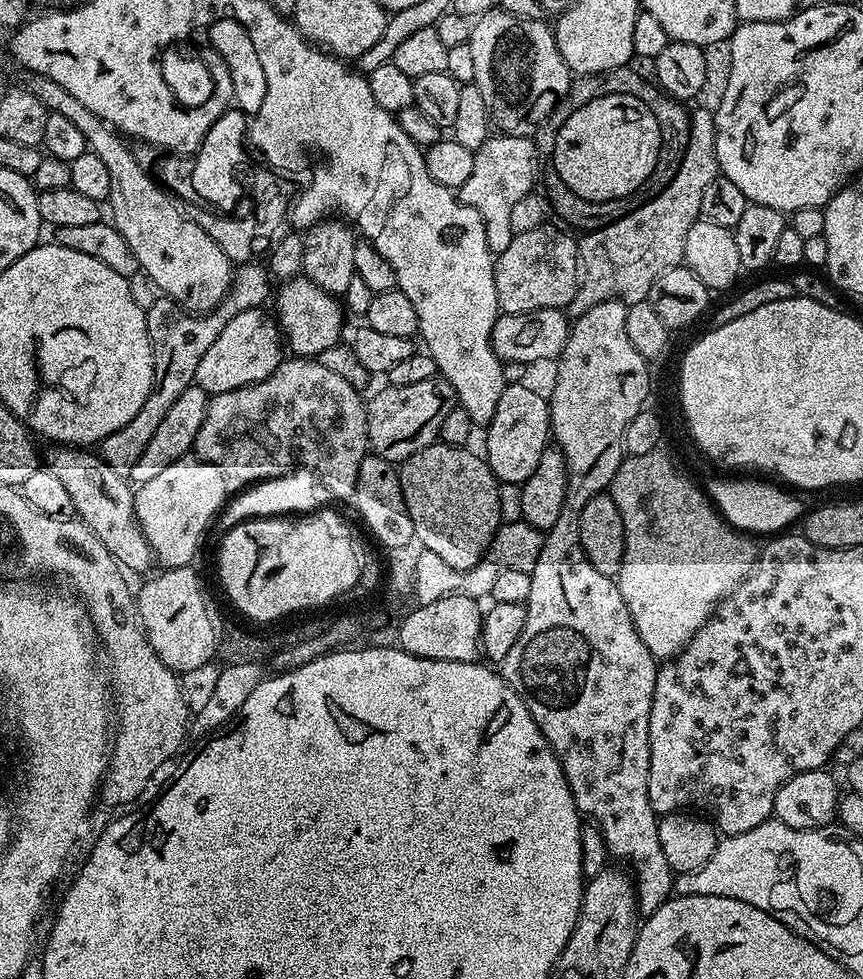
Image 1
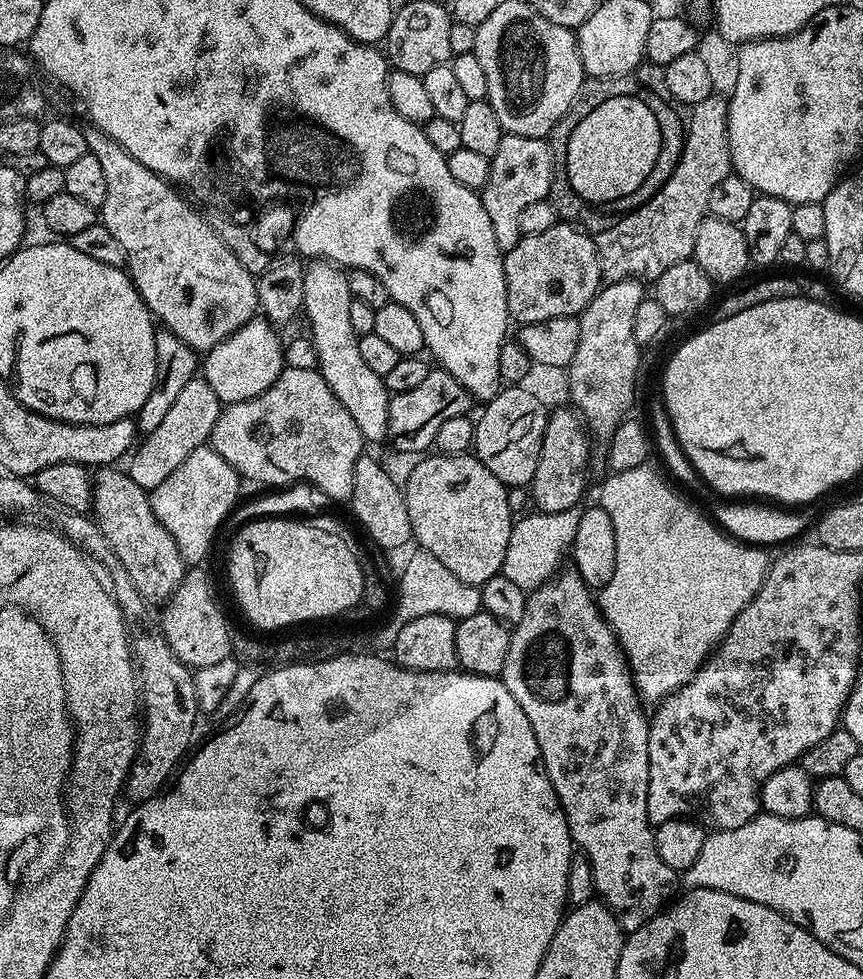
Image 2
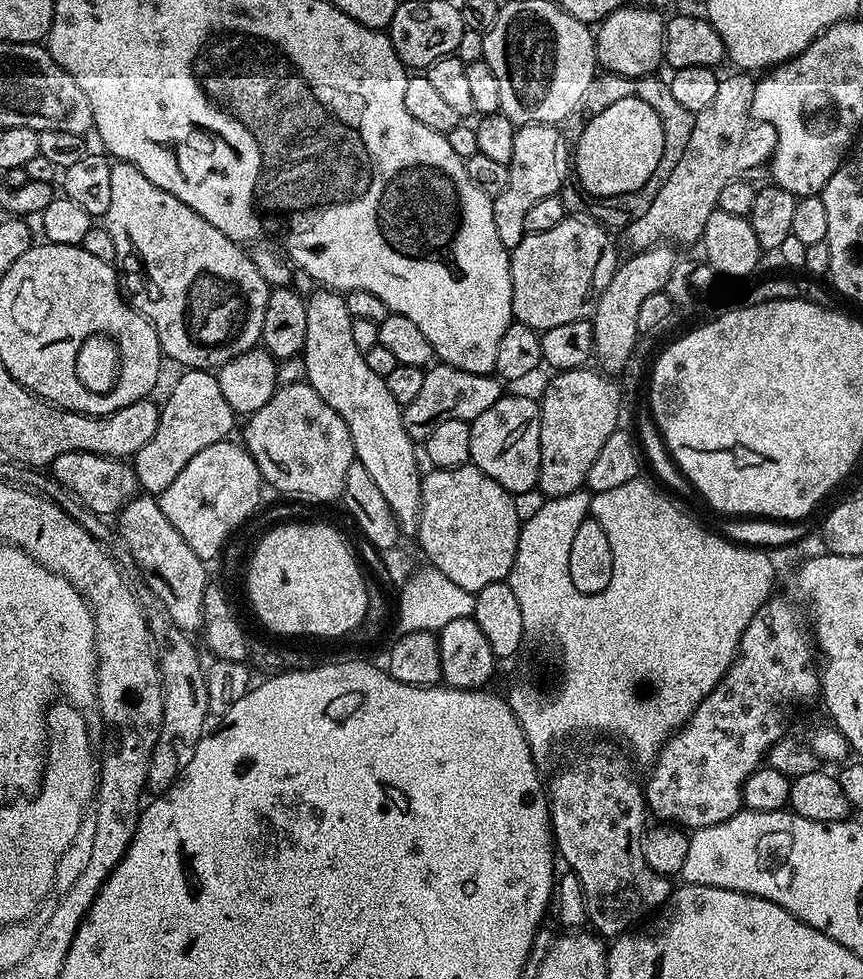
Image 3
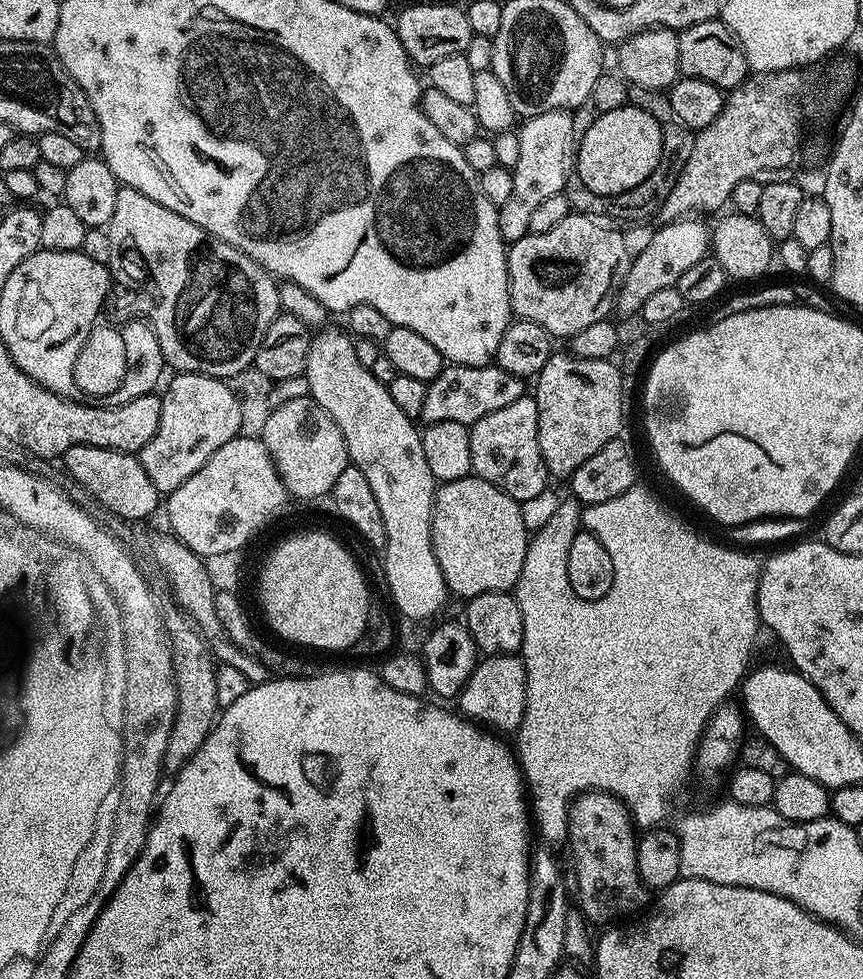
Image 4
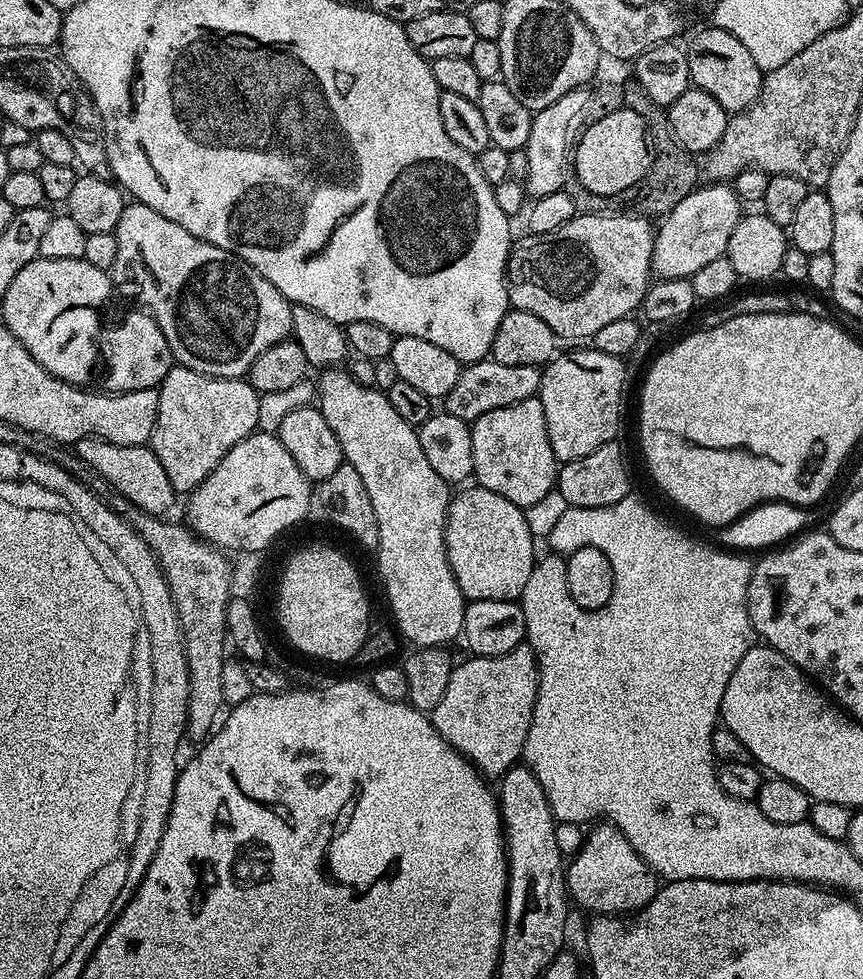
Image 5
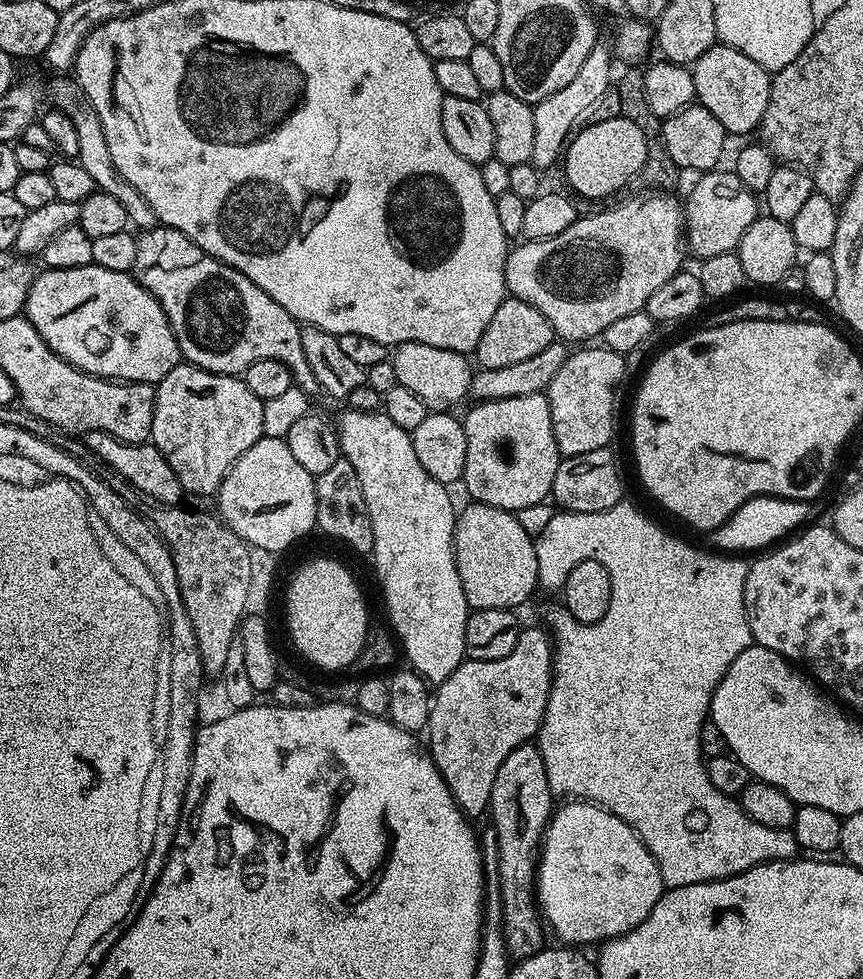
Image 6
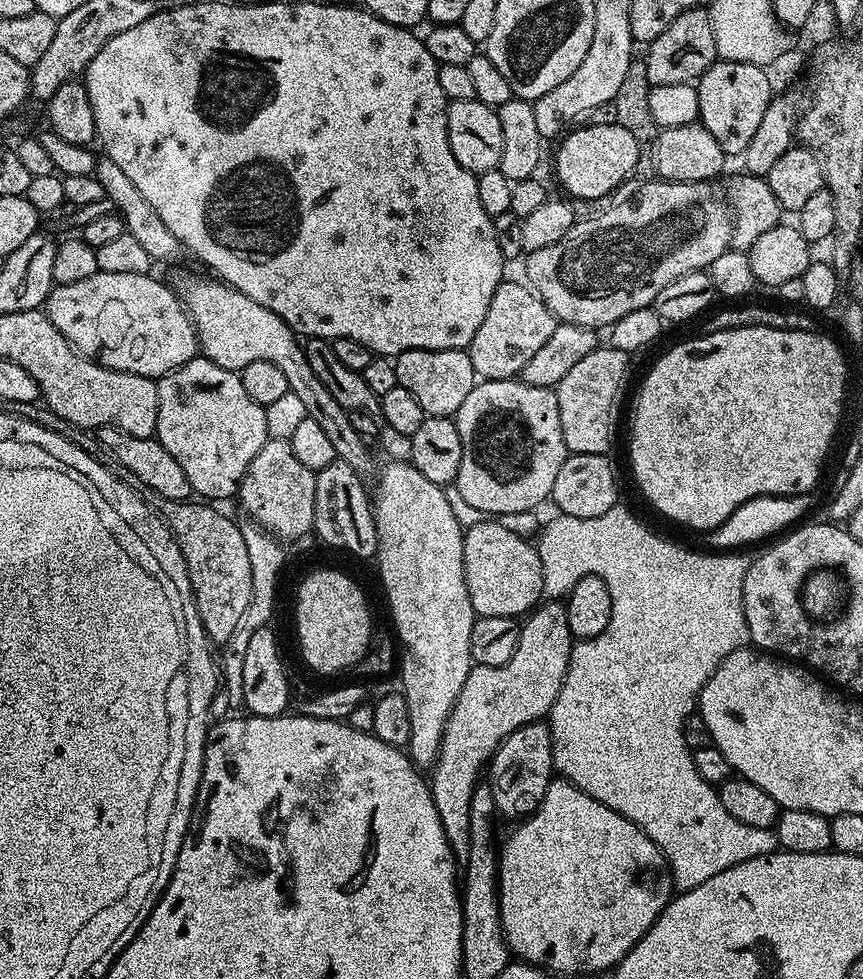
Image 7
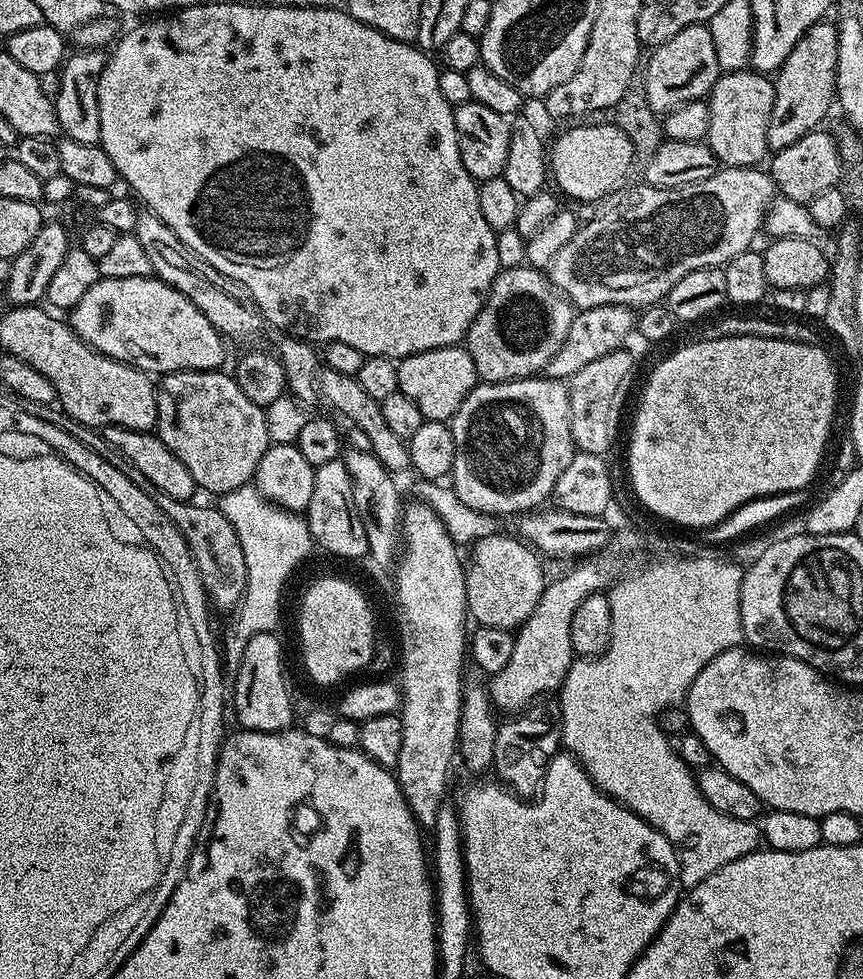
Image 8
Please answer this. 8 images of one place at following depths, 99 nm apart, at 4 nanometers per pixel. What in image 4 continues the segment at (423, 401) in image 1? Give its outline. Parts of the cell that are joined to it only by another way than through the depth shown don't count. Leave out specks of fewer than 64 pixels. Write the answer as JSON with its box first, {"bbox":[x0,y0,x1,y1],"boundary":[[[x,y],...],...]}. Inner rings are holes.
{"bbox":[420,362,526,426],"boundary":[[[495,362],[482,366],[446,366],[438,378],[427,381],[426,402],[422,406],[420,420],[425,425],[434,422],[462,422],[469,426],[476,424],[486,414],[518,402],[526,394],[525,381],[519,376],[511,376]]]}

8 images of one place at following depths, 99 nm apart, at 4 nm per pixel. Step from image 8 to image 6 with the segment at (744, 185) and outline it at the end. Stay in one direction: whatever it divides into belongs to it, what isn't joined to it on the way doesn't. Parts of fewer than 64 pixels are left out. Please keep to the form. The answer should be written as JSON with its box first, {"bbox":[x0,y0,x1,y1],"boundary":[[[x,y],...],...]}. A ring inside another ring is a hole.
{"bbox":[504,190,686,342],"boundary":[[[660,190],[655,193],[657,196],[648,196],[645,200],[628,200],[625,204],[610,206],[606,211],[599,212],[593,216],[581,216],[570,226],[570,230],[562,230],[562,234],[557,234],[555,238],[546,238],[545,240],[524,240],[520,245],[513,247],[508,253],[508,261],[504,263],[504,286],[505,289],[515,299],[526,302],[530,306],[534,306],[534,310],[538,310],[546,318],[546,322],[550,322],[553,333],[561,341],[573,342],[572,340],[584,340],[580,342],[588,342],[591,336],[599,337],[606,330],[606,326],[611,326],[613,322],[618,322],[618,318],[626,318],[626,314],[634,314],[641,311],[647,305],[650,294],[654,294],[654,290],[658,290],[658,286],[662,286],[665,282],[670,282],[670,278],[674,278],[676,272],[681,271],[680,264],[686,257],[685,249],[682,247],[682,241],[685,239],[684,234],[684,209],[681,201],[675,200],[672,194],[667,191]]]}

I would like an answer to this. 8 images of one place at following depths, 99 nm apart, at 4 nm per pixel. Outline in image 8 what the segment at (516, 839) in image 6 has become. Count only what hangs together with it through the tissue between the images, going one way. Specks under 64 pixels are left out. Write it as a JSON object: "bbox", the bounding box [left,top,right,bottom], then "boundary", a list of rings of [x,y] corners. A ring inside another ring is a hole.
{"bbox":[492,698,564,798],"boundary":[[[541,698],[505,720],[496,729],[492,768],[505,788],[521,798],[535,797],[544,786],[544,769],[562,748],[564,721],[560,719],[559,699]]]}

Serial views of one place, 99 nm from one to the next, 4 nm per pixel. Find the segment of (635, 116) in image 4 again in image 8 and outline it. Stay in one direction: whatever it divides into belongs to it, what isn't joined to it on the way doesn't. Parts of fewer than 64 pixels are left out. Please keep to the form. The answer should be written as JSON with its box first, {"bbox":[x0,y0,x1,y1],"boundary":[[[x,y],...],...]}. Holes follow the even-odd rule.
{"bbox":[551,123,632,202],"boundary":[[[615,123],[584,124],[581,128],[572,128],[557,138],[553,148],[551,145],[551,179],[554,184],[556,180],[555,187],[565,197],[568,195],[572,202],[597,202],[603,196],[611,197],[625,183],[623,180],[632,168],[632,148],[631,135]]]}

